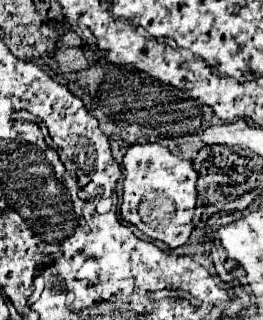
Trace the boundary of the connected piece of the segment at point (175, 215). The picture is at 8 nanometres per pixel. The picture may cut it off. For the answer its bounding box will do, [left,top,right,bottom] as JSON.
[121,143,197,247]

